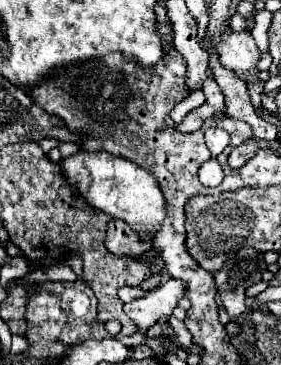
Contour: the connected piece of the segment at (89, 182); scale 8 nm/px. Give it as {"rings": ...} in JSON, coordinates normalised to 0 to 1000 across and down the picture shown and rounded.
{"rings":[[[281,411],[253,433],[224,433],[217,455],[224,455],[224,477],[238,499],[274,504],[281,526],[302,537],[302,548],[324,564],[367,575],[374,586],[395,586],[402,597],[452,608],[495,641],[495,652],[509,652],[509,663],[537,668],[530,718],[544,723],[544,745],[573,751],[587,734],[587,718],[552,685],[544,658],[552,658],[552,641],[573,630],[573,614],[594,592],[594,570],[587,570],[587,542],[559,488],[516,460],[473,449],[466,438],[402,433],[388,422],[310,422],[295,411]]]}

